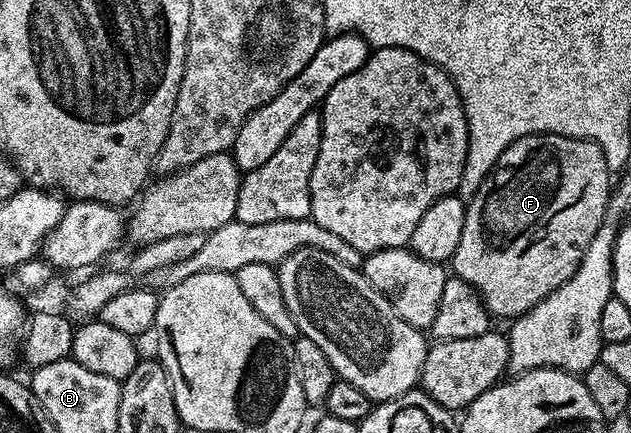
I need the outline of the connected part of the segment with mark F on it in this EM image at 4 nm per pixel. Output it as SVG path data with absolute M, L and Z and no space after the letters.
M525 135L520 141L508 145L508 149L504 149L504 153L500 153L494 170L486 176L480 189L466 203L464 233L460 233L460 245L456 245L456 253L452 260L453 274L478 290L478 296L481 297L482 304L485 305L491 316L498 318L499 315L500 318L506 319L505 321L517 319L519 315L523 315L528 309L532 309L537 303L544 301L544 297L548 297L548 293L560 289L560 285L564 285L564 281L568 281L572 277L572 273L576 273L576 269L582 264L582 258L592 237L596 237L596 233L602 228L608 215L612 194L612 179L610 183L610 178L612 178L612 172L604 161L604 153L600 149L600 145L587 139L573 139L563 135Z

